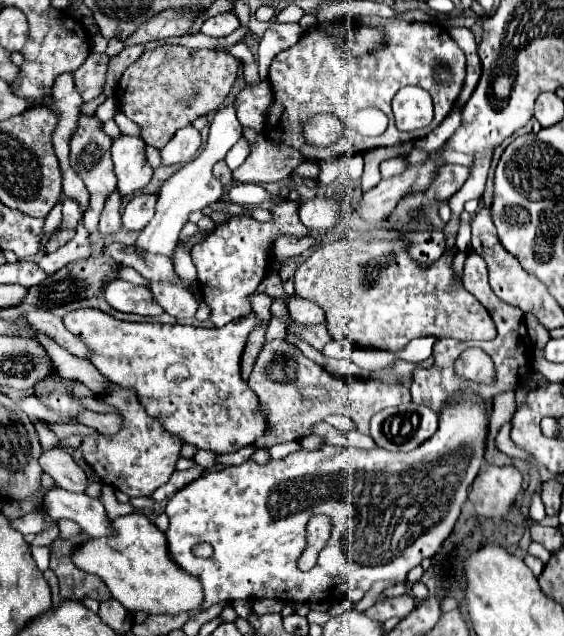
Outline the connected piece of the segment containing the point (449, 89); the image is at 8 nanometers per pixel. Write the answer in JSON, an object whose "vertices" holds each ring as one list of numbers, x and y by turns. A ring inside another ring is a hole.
{"vertices":[[355,16,355,18,339,18,331,24,331,32,323,30,319,26,307,30,295,46,289,50,277,54,269,68,269,84,273,88,273,102,267,108,267,126,265,134,279,132,283,136,267,136,277,144,287,144,295,148,303,160,319,162,325,158,343,158,353,152,365,152,379,146,395,146,405,142,415,142,429,132,433,132,443,118,453,110,453,104,463,88,467,74,465,54,463,50,453,42,445,26,431,24,431,22,405,22,405,20,383,20,373,16],[351,26,369,26,383,34,383,46,377,52,371,52,361,58,351,58,347,52,343,52,337,44,339,40,349,32],[433,64,449,64,453,70,453,80,449,86,441,86,433,82],[403,86,421,86,427,88,427,92,433,98,435,104,435,124,429,124,425,130,415,132,401,132,395,128,393,112,391,112,391,100],[363,108,379,108,389,116,389,126,381,136,367,138,355,130,347,130,343,138,331,148,313,148,305,144,301,136,301,124,305,118,317,114,317,112,333,112,341,118,347,118,357,110]]}

